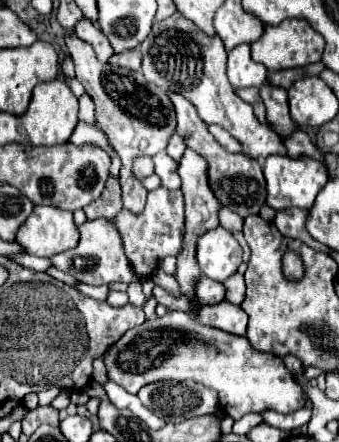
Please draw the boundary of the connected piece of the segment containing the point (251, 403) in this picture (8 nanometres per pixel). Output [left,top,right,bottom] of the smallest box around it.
[106,311,304,421]

